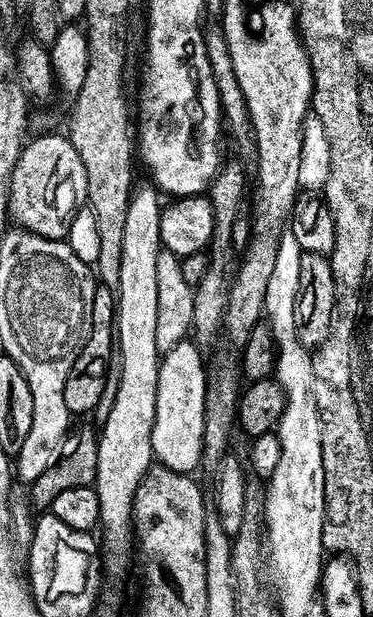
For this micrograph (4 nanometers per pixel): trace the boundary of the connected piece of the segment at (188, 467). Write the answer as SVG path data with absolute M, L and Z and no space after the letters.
M184 341L162 356L157 389L157 421L153 429L153 449L162 466L182 475L195 473L203 463L205 437L205 409L209 367L203 364L199 347Z

